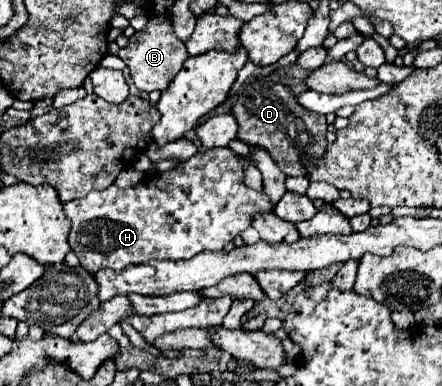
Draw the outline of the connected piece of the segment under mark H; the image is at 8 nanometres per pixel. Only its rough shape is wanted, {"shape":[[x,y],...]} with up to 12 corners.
{"shape":[[231,148],[63,204],[81,266],[223,250],[273,204]]}

